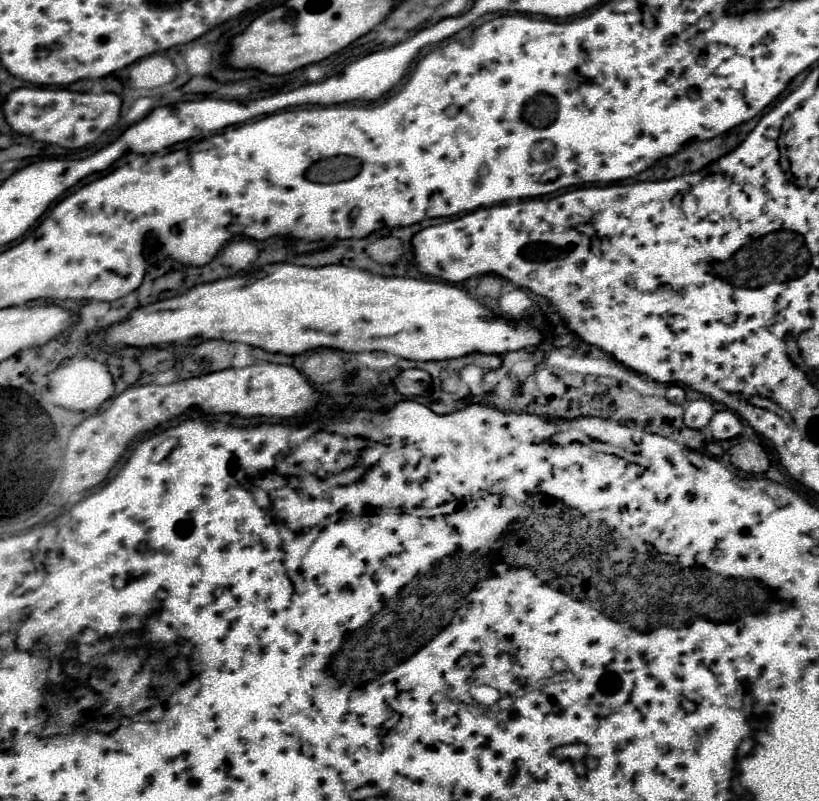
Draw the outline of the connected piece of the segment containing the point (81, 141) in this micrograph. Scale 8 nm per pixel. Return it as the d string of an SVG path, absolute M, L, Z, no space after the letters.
M22 87L6 97L4 117L16 133L28 135L34 141L78 149L96 141L118 121L120 103L120 97L114 93L74 93L68 89Z

